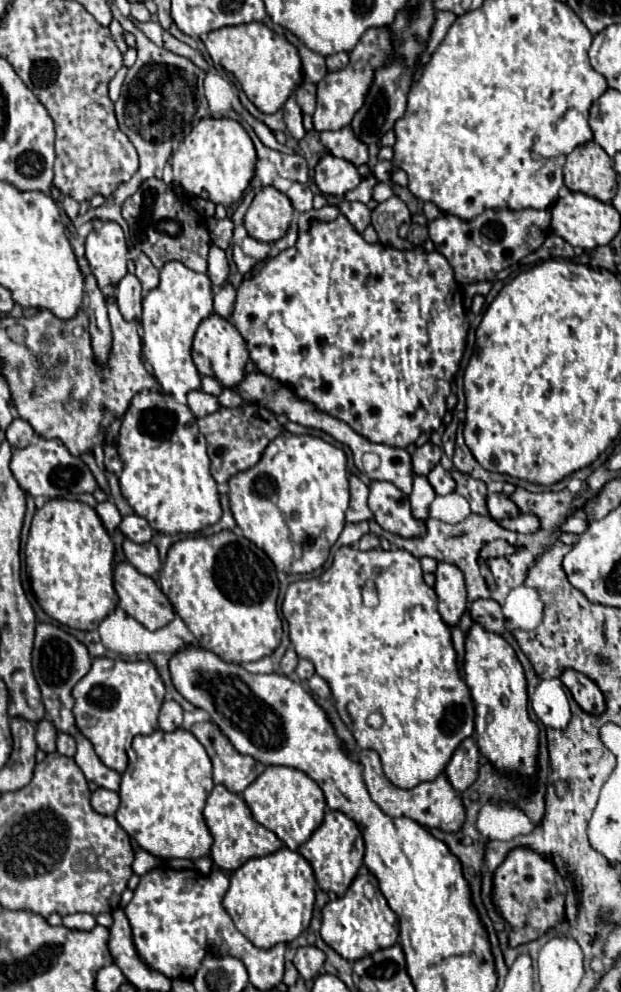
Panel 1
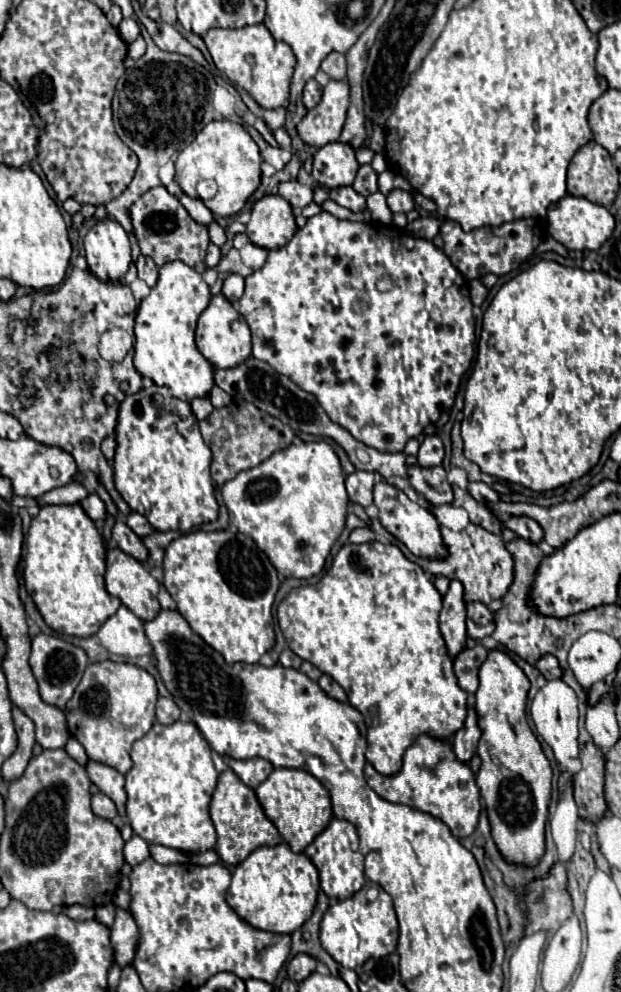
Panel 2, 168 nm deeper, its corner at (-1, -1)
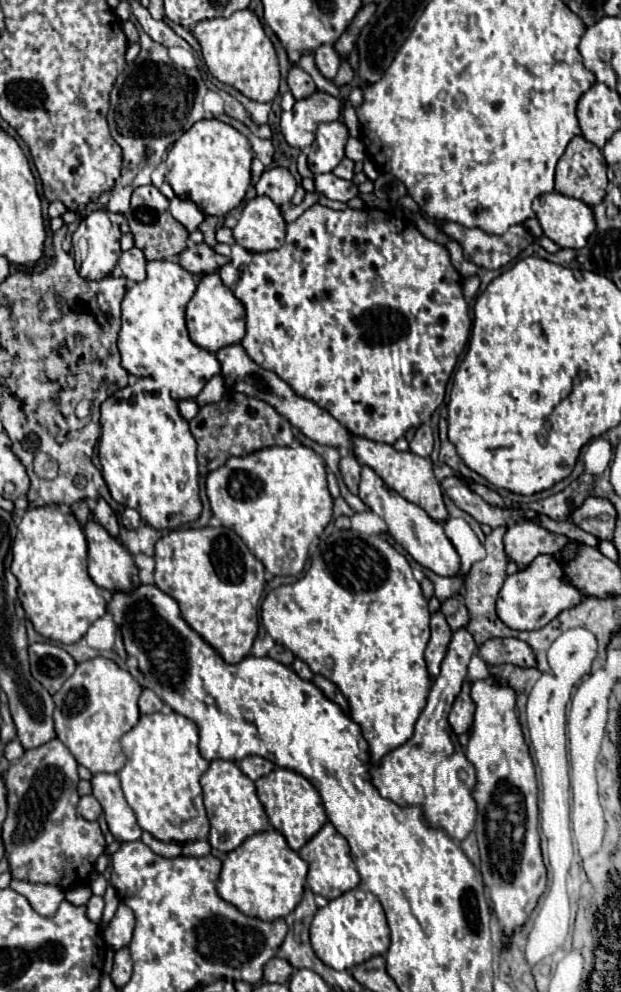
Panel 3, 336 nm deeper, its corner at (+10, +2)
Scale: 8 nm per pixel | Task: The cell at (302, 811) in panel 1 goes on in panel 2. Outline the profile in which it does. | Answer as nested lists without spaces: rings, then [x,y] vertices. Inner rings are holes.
[[[276,768],[258,788],[256,796],[266,812],[266,816],[276,824],[282,838],[290,844],[294,852],[304,852],[304,848],[330,824],[332,806],[328,790],[308,772],[292,768]]]

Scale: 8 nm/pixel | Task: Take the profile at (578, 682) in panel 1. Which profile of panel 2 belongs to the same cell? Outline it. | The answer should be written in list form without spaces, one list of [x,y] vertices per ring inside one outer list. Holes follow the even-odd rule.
[[[544,654],[538,658],[538,662],[534,664],[540,674],[546,678],[546,680],[556,680],[556,678],[562,678],[562,670],[558,666],[558,660],[552,656],[552,654]]]

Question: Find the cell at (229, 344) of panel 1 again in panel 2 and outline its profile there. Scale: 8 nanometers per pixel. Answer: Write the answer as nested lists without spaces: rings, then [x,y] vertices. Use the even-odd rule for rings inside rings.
[[[224,294],[212,296],[208,308],[200,314],[198,328],[196,328],[196,346],[208,358],[208,362],[212,362],[218,368],[232,368],[248,360],[248,354],[252,350],[250,328],[244,316],[238,310],[234,310],[232,302]]]

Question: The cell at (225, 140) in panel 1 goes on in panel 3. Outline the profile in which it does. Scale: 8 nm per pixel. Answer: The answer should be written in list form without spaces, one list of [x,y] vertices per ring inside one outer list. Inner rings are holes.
[[[201,119],[171,147],[165,159],[169,169],[165,179],[177,197],[193,199],[205,215],[225,217],[239,207],[251,185],[251,159],[253,151],[247,137],[219,119]]]

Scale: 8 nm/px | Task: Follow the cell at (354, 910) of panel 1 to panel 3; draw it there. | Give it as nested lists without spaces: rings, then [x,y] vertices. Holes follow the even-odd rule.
[[[356,888],[329,901],[313,917],[311,945],[317,957],[325,961],[325,965],[333,967],[335,971],[351,969],[371,959],[373,955],[383,955],[389,947],[389,925],[379,899],[373,897],[370,892]]]

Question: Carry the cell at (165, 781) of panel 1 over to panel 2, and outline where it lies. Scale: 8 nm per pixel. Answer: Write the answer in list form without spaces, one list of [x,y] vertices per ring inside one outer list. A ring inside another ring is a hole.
[[[174,722],[174,724],[154,724],[150,732],[132,744],[130,756],[134,760],[132,770],[126,774],[126,792],[128,792],[128,820],[132,830],[150,844],[162,844],[168,848],[176,848],[180,852],[204,852],[214,848],[216,844],[216,830],[212,818],[208,814],[208,804],[218,780],[218,770],[212,762],[212,752],[208,742],[192,722]]]

